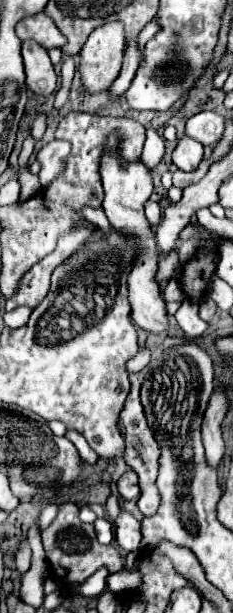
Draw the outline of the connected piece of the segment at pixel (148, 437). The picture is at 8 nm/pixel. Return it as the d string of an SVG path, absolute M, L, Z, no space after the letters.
M131 373L129 375L129 381L131 388L129 391L129 397L125 401L125 407L121 411L121 417L119 417L119 425L121 425L121 433L123 433L123 439L125 439L125 463L139 475L139 485L141 485L141 497L137 501L137 507L141 509L141 513L145 517L151 517L157 513L157 507L159 507L159 491L155 487L155 479L157 479L157 467L159 467L159 445L155 443L153 435L151 435L151 429L147 427L147 421L145 421L145 413L143 413L143 405L140 400L141 381L139 381L139 375L137 373Z

